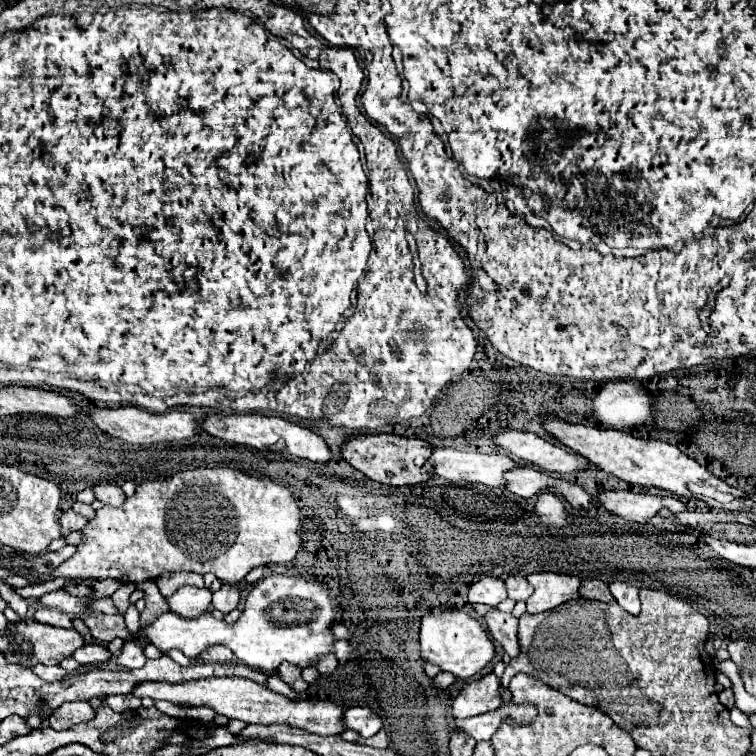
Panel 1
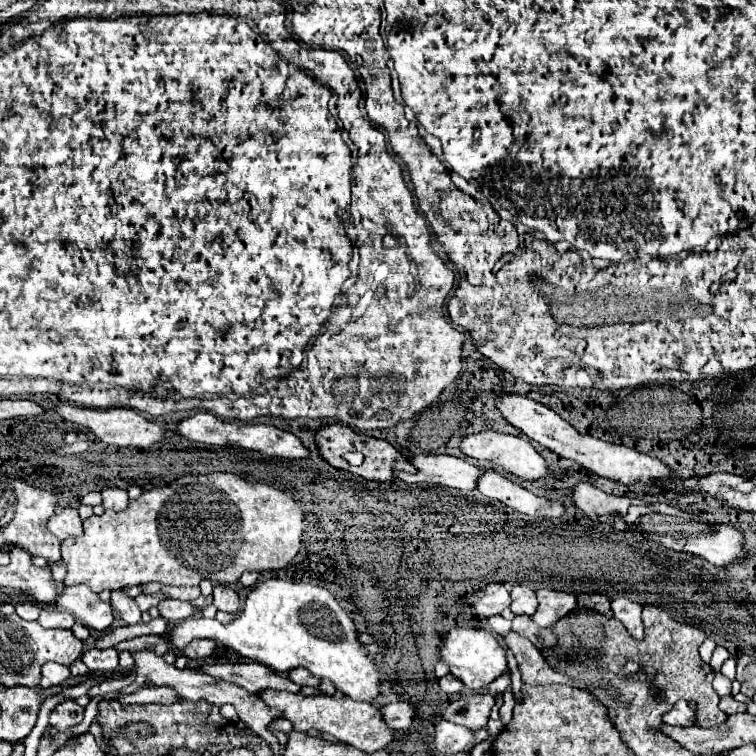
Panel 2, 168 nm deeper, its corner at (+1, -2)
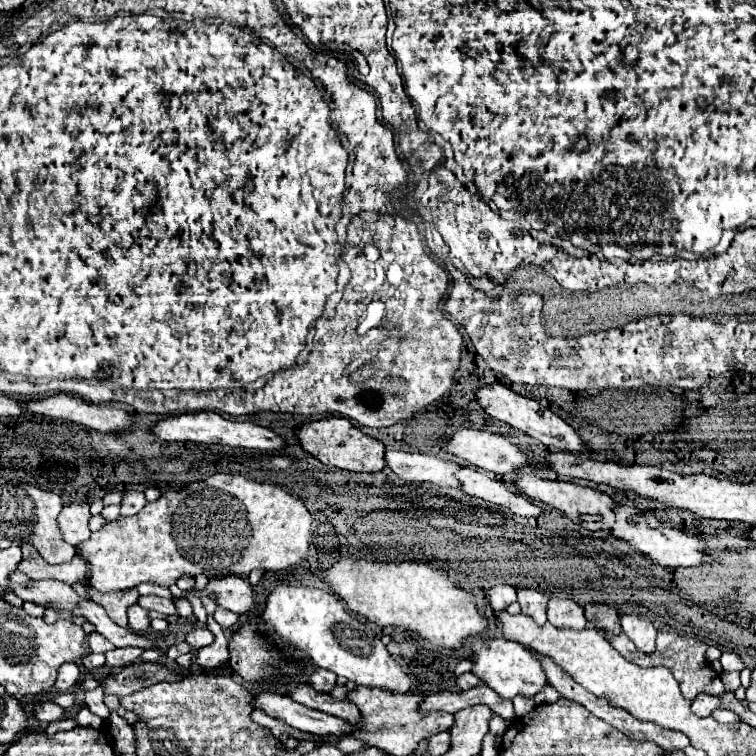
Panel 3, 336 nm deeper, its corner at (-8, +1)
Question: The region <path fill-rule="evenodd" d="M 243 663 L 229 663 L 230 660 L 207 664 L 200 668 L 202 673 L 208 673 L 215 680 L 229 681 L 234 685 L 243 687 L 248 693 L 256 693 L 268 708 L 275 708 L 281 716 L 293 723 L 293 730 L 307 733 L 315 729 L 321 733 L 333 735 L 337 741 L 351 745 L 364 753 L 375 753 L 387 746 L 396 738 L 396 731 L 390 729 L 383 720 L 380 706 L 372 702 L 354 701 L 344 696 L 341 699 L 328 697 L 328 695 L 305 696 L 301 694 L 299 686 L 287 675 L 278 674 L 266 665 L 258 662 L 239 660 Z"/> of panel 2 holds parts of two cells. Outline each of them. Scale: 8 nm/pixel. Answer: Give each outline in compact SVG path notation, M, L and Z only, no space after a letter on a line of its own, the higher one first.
M230 660L207 664L200 668L202 673L208 673L215 680L229 681L234 685L243 687L248 693L259 694L266 689L274 691L287 691L288 693L300 693L299 686L287 675L278 674L266 665L258 662L239 660L243 663L229 663Z
M272 689L263 690L257 695L268 708L275 708L276 711L281 712L283 718L291 721L294 731L307 733L309 729L315 729L321 733L333 735L337 741L351 745L364 753L375 753L386 749L396 738L396 731L390 729L383 720L382 708L372 702L354 701L347 696L335 699L322 694L305 696L301 692L288 693Z

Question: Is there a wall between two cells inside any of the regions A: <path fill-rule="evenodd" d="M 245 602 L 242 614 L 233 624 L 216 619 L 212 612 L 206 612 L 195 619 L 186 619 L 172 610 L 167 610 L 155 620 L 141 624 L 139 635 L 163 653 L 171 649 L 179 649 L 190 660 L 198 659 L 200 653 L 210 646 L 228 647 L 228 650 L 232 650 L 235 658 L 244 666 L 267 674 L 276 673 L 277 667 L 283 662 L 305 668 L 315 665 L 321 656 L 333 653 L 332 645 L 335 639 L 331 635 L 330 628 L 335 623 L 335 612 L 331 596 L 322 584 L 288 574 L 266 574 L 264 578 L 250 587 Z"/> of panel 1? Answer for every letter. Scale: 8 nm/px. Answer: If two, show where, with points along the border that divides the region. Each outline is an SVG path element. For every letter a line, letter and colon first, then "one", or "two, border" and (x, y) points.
A: one

